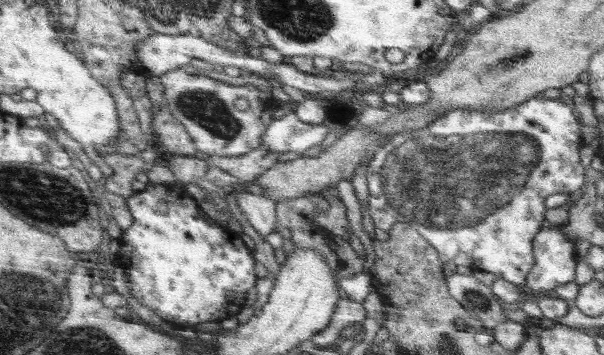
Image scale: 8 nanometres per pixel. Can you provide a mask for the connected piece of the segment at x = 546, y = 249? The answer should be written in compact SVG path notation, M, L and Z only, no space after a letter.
M559 227L541 230L532 243L536 257L528 273L527 287L531 291L547 291L572 282L576 276L576 239L569 238Z

